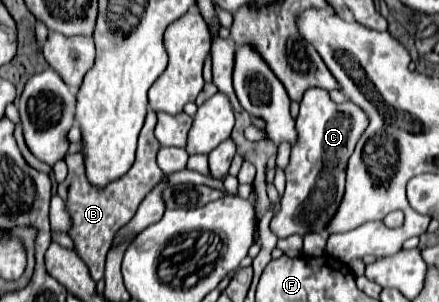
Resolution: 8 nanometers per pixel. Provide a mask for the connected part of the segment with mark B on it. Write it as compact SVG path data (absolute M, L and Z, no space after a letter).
M149 110L147 118L145 118L145 126L139 134L139 146L137 146L137 158L135 158L135 164L131 166L131 170L111 182L107 188L95 192L89 184L87 184L87 178L83 176L83 154L77 152L77 154L71 154L65 158L67 162L67 168L69 168L69 174L67 178L57 186L57 194L63 198L65 202L65 210L69 212L71 216L71 228L69 228L69 236L75 244L75 252L81 256L81 260L85 262L89 272L91 272L91 278L95 282L99 282L103 278L103 268L105 268L105 256L111 248L111 240L115 236L115 232L127 224L127 220L135 214L135 210L139 208L139 204L143 202L143 198L157 186L161 184L163 180L167 180L167 174L161 172L161 168L155 164L155 152L159 150L159 142L155 140L153 136L153 128L155 128L155 112Z

